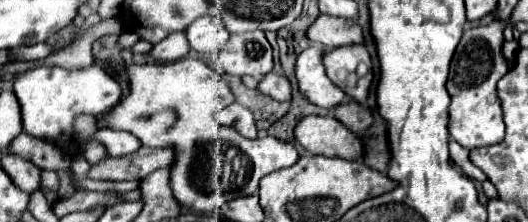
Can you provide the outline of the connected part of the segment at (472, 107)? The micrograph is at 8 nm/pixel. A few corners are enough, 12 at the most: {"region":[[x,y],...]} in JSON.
{"region":[[507,21],[467,27],[451,61],[449,135],[505,137],[497,81]]}

